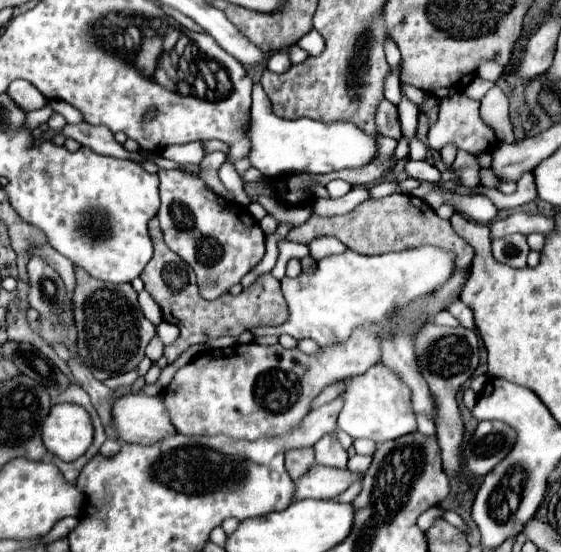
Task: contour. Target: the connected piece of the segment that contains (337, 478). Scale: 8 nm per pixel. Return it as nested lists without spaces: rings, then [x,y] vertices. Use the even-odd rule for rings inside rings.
[[[315,464],[305,476],[301,476],[295,486],[295,500],[303,498],[317,498],[317,500],[331,500],[337,494],[345,492],[355,480],[363,480],[363,472],[351,472],[349,468],[329,468]]]

